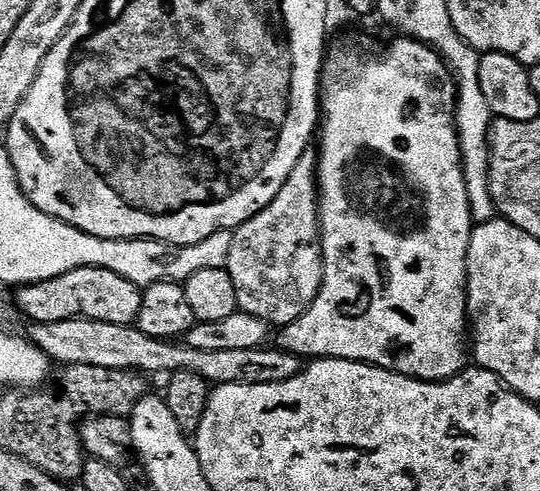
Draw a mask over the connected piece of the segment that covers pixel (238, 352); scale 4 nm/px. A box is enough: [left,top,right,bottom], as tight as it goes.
[27,318,303,387]

